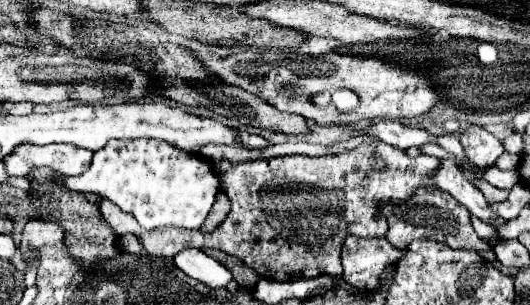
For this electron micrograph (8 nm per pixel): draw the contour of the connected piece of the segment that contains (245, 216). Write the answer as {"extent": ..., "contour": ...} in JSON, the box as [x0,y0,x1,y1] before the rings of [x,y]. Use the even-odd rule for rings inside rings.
{"extent":[100,143,436,281],"contour":[[[388,143],[360,145],[334,157],[284,155],[270,161],[260,159],[232,163],[220,177],[222,191],[230,197],[232,209],[224,223],[210,233],[174,227],[164,227],[162,231],[142,231],[132,215],[126,215],[108,199],[100,201],[100,211],[118,235],[134,233],[142,241],[144,249],[156,257],[174,257],[186,247],[210,247],[238,257],[260,277],[272,281],[296,281],[318,275],[340,277],[344,239],[348,235],[382,237],[388,231],[388,223],[378,211],[378,201],[406,201],[414,187],[432,185],[428,175],[436,167],[436,157],[410,157],[406,151]],[[374,153],[382,155],[388,163],[388,171],[382,175],[370,167],[370,155]]]}

